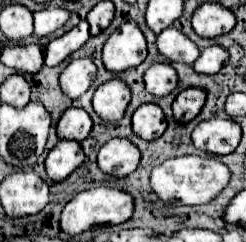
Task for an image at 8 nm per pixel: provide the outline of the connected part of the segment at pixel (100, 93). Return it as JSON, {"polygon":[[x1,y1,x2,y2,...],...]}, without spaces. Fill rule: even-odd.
{"polygon":[[108,80,96,88,94,94,94,110,102,120,118,122,124,116,126,106,130,104,130,88,122,80]]}

